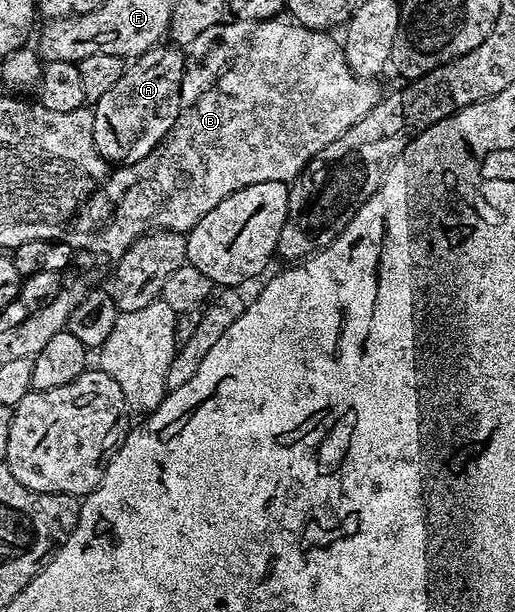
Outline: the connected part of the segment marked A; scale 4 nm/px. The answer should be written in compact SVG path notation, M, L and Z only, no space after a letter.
M173 43L153 45L146 53L133 58L127 64L124 75L100 99L93 102L92 139L96 143L96 151L105 161L115 166L131 165L148 154L153 153L170 134L170 128L176 123L178 114L182 112L184 94L182 80L186 70L186 55L179 46Z

